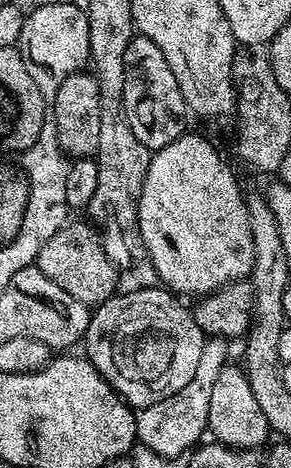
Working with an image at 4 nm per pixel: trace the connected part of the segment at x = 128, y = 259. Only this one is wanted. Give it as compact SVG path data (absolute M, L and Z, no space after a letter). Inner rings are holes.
M106 110L106 122L100 122L100 144L96 155L100 184L92 196L88 214L100 227L104 252L108 252L119 269L119 294L153 290L159 285L158 273L138 227L138 198L142 195L151 157L150 149L136 140L136 132L132 132L126 114L118 114L118 110Z

